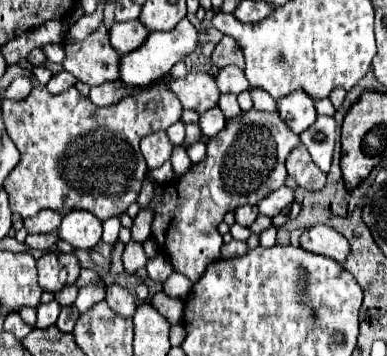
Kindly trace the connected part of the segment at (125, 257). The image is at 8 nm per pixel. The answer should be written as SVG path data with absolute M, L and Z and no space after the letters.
M128 242L124 248L124 254L122 254L122 262L124 262L126 272L130 272L130 274L136 270L142 270L148 262L142 244L140 242Z

